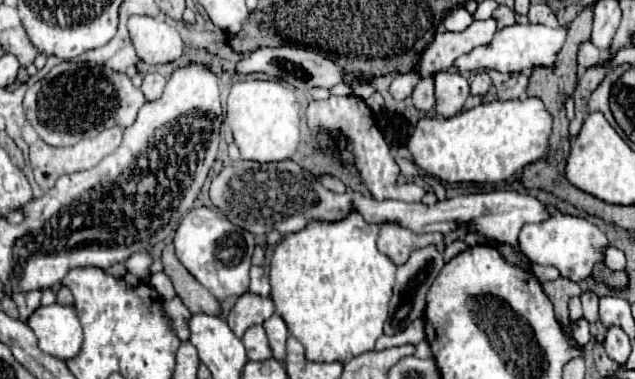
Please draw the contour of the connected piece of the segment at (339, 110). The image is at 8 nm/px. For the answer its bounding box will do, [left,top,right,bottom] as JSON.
[308,97,426,203]

